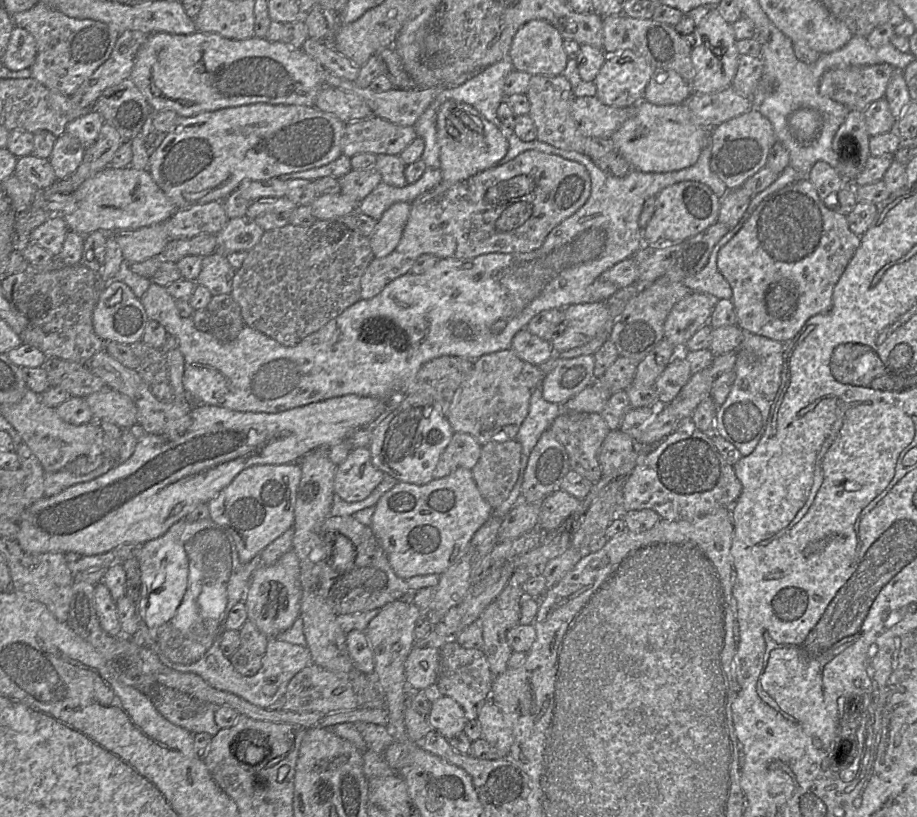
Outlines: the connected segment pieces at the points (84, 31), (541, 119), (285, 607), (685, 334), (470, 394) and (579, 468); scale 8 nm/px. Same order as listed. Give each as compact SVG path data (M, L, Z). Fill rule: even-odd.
M38 2L29 10L12 15L14 26L30 32L36 41L37 54L30 68L31 78L55 92L71 96L82 83L106 62L120 33L104 22L71 18Z
M532 75L526 95L530 103L528 115L537 129L536 140L558 149L584 153L586 137L578 131L571 114L575 96L570 82L563 75Z
M290 549L275 563L260 565L254 572L245 592L247 617L268 638L292 626L300 617L301 584L300 566L296 553Z
M692 292L677 302L664 324L664 337L678 349L704 325L708 325L718 299L710 294Z
M510 349L484 355L474 361L473 369L463 382L454 404L448 414L448 421L454 433L465 433L484 446L495 440L514 440L529 412L532 390L522 377L523 361Z
M562 408L561 413L553 421L549 430L565 448L570 468L591 483L598 482L602 477L598 452L610 432L603 417L597 413L569 412Z

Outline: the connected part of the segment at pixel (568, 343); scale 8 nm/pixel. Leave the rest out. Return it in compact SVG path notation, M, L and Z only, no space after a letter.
M607 303L571 305L564 309L564 331L550 343L554 353L586 345L610 319Z

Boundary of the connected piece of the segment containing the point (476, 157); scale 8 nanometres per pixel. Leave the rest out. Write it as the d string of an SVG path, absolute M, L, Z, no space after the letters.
M447 100L438 109L437 137L440 149L442 181L430 191L433 198L443 196L452 185L498 165L499 161L507 154L509 148L507 139L493 123L489 122L471 105L454 100Z

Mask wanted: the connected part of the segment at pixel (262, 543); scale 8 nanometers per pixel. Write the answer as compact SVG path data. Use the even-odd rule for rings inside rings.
M298 462L253 465L242 470L215 498L208 502L209 518L233 537L239 560L248 563L273 540L293 527L294 505L301 478Z

